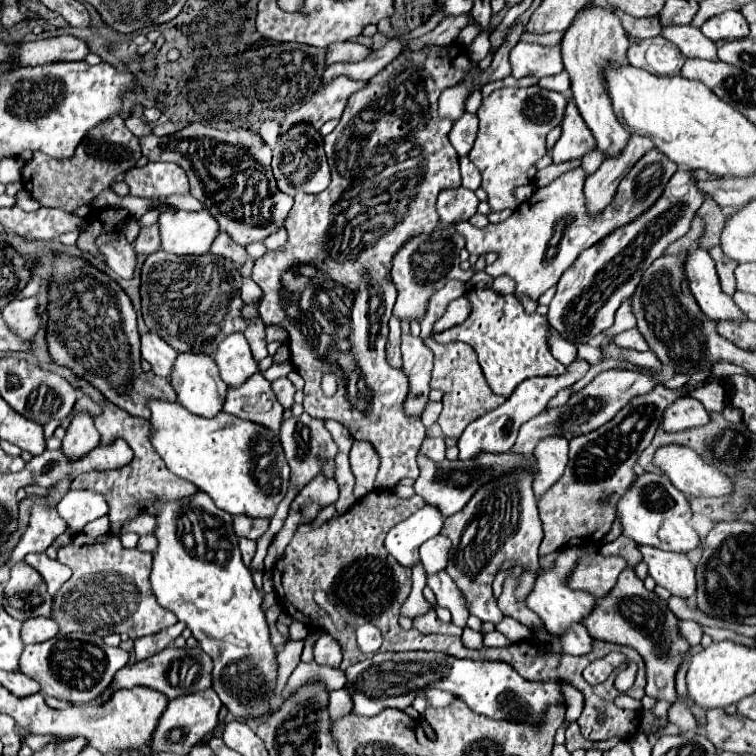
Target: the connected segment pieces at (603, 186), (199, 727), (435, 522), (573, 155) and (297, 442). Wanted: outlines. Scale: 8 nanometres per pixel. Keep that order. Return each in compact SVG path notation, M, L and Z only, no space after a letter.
M631 135L625 151L615 157L607 157L601 167L587 177L585 181L585 197L587 197L587 211L601 213L613 199L619 181L631 171L631 167L649 151L653 149L653 141L641 135Z
M209 687L205 691L183 695L173 701L169 701L169 707L165 709L165 715L161 719L161 725L155 731L153 737L153 753L169 751L169 753L189 753L195 743L201 741L201 737L217 727L217 715L221 711L221 699L217 693Z
M423 507L387 533L385 549L399 565L411 569L419 563L419 547L441 531L443 521L445 517L435 507Z
M569 91L569 93L565 93L565 97L567 97L567 109L565 109L565 119L561 123L563 133L551 151L555 163L581 159L587 151L591 151L595 147L593 133L581 119L579 109L573 101L573 93Z
M301 413L299 417L289 417L283 421L281 425L281 443L283 443L283 451L285 457L291 465L291 477L299 479L297 483L307 485L313 477L319 475L321 471L321 463L315 459L317 455L321 455L323 459L333 459L337 455L337 445L331 437L331 433L323 427L323 419L315 419L307 413Z

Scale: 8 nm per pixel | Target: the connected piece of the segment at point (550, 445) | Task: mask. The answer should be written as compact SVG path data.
M543 439L541 445L535 447L535 459L537 459L537 477L533 481L533 491L537 497L547 491L549 485L553 485L567 465L567 439Z

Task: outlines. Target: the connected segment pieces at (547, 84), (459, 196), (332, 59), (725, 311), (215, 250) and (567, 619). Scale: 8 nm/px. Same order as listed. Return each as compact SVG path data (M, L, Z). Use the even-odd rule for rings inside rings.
M561 71L561 75L551 75L551 77L543 77L539 79L539 87L545 87L545 89L551 89L551 91L557 91L557 93L565 93L569 91L569 75L565 71Z
M465 187L441 191L437 199L437 211L441 221L467 221L477 211L477 205L477 195Z
M345 41L345 43L333 43L327 47L327 55L325 55L325 65L333 65L337 61L361 61L365 59L365 55L369 55L371 49L359 45L359 43L351 43L351 41Z
M691 249L685 261L685 273L689 279L691 293L699 303L701 311L711 321L743 321L745 315L729 295L721 291L715 261L705 249Z
M221 231L221 235L217 235L217 239L213 241L213 247L211 247L211 253L217 255L217 257L225 257L225 259L231 259L235 263L237 269L241 269L247 261L247 251L245 247L237 245L233 239L229 239L229 235L225 235Z
M571 547L571 549L567 549L567 551L561 551L555 567L553 567L551 571L543 573L541 577L537 577L537 581L535 581L535 585L533 585L533 591L531 591L529 597L527 597L529 607L541 617L545 629L547 629L551 635L555 635L555 637L563 635L573 623L583 623L583 621L591 615L591 611L595 609L595 597L585 595L583 591L581 591L581 593L579 593L579 591L573 591L573 589L567 587L567 577L569 577L569 573L573 571L577 559L579 559L583 553L587 553L587 551L581 549L581 547Z

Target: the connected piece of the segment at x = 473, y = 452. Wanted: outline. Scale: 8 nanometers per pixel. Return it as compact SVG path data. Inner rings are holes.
M577 359L573 361L565 375L559 375L559 377L531 377L531 379L525 379L521 385L517 385L517 391L513 391L513 395L503 403L499 405L497 409L485 413L483 417L475 419L465 431L463 435L459 437L459 459L461 461L467 461L467 459L475 459L479 457L481 453L505 453L513 447L515 439L517 439L517 431L519 427L529 421L533 415L541 413L549 399L553 395L557 395L557 391L561 391L563 387L569 387L573 383L577 383L585 373L589 371L589 363L583 361L583 359Z

